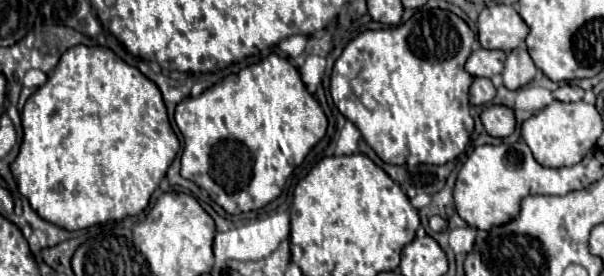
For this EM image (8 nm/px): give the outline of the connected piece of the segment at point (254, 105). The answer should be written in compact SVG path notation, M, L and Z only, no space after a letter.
M269 55L261 63L241 69L235 77L231 75L223 79L219 85L203 91L195 99L183 99L177 105L175 123L185 139L181 175L203 187L227 213L253 211L277 199L297 163L303 163L311 147L317 145L327 131L327 117L321 105L303 85L297 67L279 55Z

